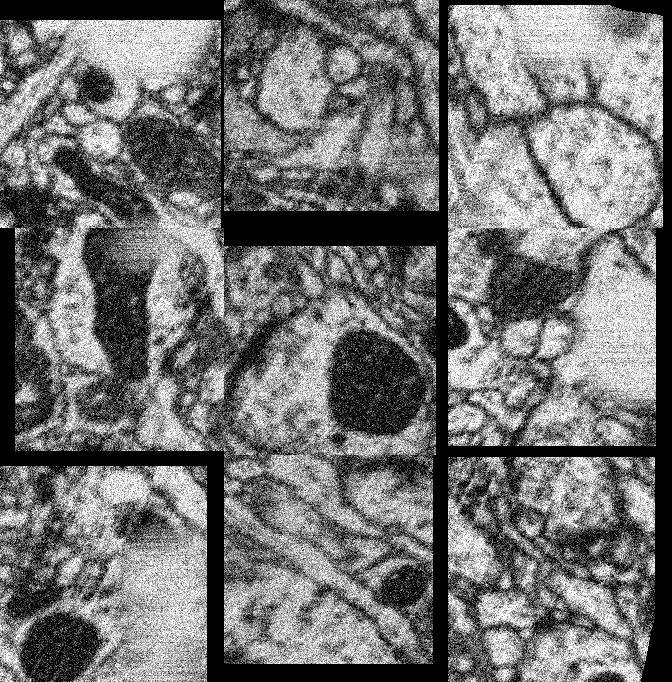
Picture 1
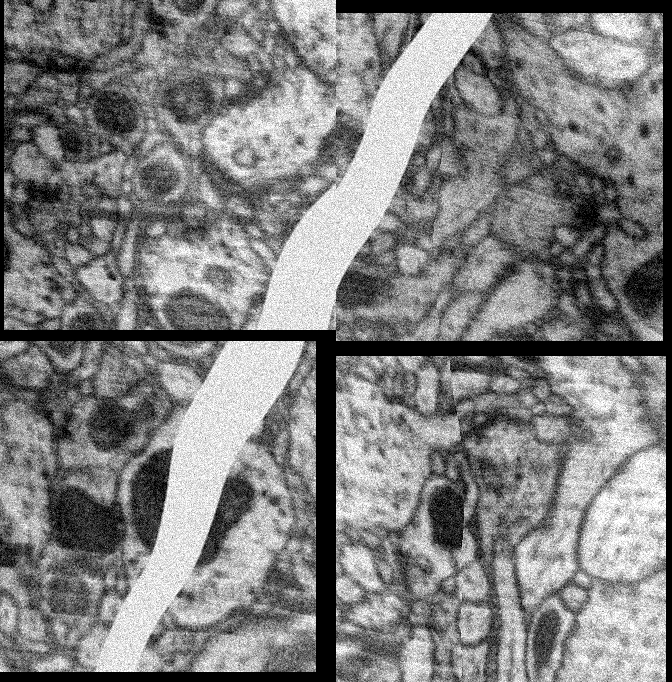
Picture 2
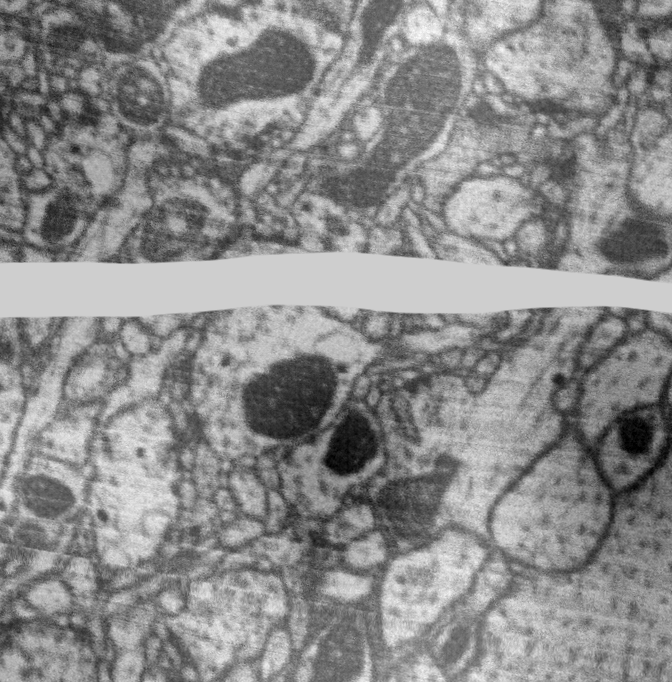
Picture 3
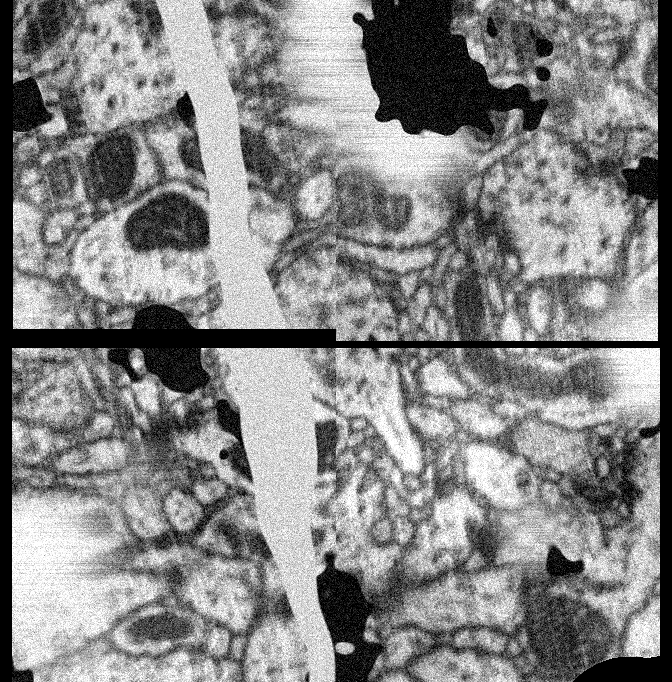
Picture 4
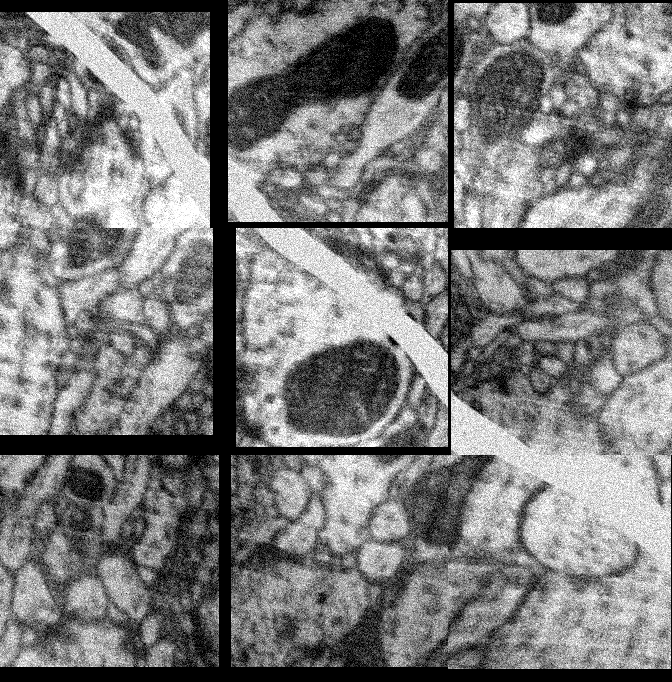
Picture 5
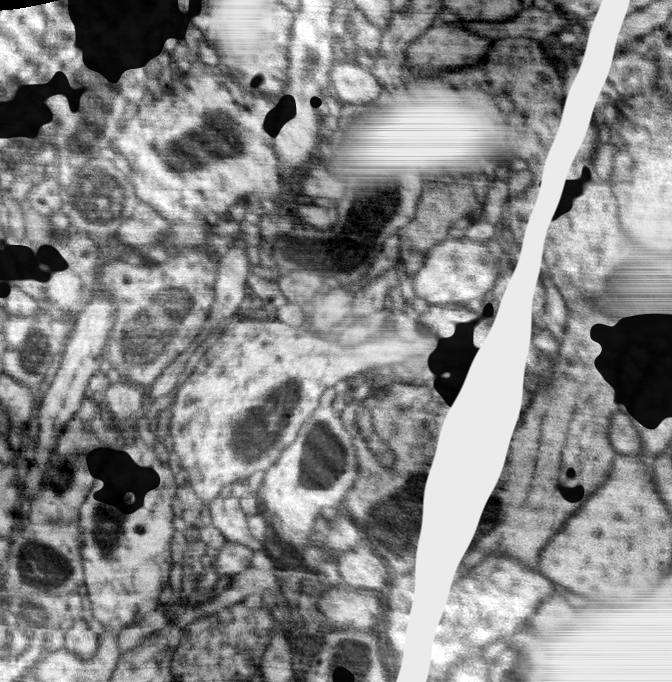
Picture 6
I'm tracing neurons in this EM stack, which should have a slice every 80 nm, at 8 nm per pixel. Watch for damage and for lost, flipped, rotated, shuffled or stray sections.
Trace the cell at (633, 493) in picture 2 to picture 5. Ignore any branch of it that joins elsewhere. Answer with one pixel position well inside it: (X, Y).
(580, 526)

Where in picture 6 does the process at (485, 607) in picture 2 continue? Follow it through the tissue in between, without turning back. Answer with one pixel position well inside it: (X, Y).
(345, 609)

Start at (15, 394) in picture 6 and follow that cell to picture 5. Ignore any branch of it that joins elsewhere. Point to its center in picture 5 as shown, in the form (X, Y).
(77, 296)

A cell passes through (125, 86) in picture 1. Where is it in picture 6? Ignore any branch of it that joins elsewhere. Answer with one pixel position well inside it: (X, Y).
(446, 46)

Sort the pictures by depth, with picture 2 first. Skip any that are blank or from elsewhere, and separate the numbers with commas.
2, 4, 6, 3, 1, 5

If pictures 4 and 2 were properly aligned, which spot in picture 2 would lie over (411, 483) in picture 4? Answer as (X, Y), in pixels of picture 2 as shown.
(509, 386)

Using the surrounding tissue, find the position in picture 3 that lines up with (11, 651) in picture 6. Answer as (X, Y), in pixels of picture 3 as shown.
(9, 568)

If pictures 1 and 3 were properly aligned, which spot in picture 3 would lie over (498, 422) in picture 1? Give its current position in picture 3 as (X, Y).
(250, 537)

